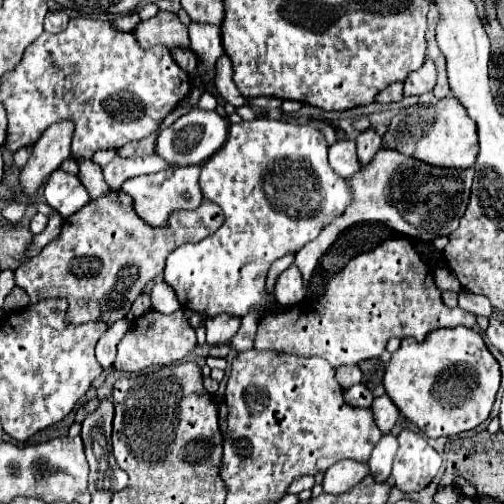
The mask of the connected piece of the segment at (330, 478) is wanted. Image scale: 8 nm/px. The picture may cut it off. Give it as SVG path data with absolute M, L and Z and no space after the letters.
M356 460L336 462L326 470L322 480L322 490L324 494L342 494L352 486L356 486L356 482L360 482L366 474L370 474L368 464L362 464Z

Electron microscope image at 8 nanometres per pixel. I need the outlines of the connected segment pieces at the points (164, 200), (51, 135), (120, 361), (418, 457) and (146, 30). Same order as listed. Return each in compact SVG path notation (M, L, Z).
M186 166L186 168L170 168L156 174L134 176L122 184L122 190L136 198L136 212L140 218L150 222L152 226L164 226L166 218L174 210L194 210L202 202L202 192L198 186L200 166Z
M70 118L54 122L54 126L48 126L32 146L32 156L20 174L22 192L26 196L36 196L36 190L44 178L50 176L70 156L72 134L74 122L70 122Z
M150 308L134 320L132 330L118 344L118 356L116 356L114 368L127 373L140 373L145 369L148 372L182 360L194 348L196 348L196 334L194 334L194 328L184 318L184 308L180 308L170 316Z
M404 428L398 436L398 454L394 458L392 478L402 492L418 492L426 488L438 474L442 464L440 454L418 432Z
M158 12L154 18L140 22L132 34L142 48L152 48L156 44L168 48L188 46L188 30L172 12Z

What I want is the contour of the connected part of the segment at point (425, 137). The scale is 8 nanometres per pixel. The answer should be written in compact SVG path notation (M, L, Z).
M442 98L436 104L416 104L402 110L392 118L384 136L384 144L400 150L406 156L414 156L422 162L444 168L470 168L478 156L478 132L474 120L466 114L466 108L454 98Z

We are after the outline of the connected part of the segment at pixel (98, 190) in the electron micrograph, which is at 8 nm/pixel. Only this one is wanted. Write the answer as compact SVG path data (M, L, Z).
M78 158L76 162L78 162L78 166L80 166L78 178L80 178L80 182L86 186L86 190L90 192L90 196L92 196L94 200L100 198L102 194L106 194L106 192L110 190L108 184L104 182L102 168L100 168L96 162L92 162L92 160L88 160L88 158Z

